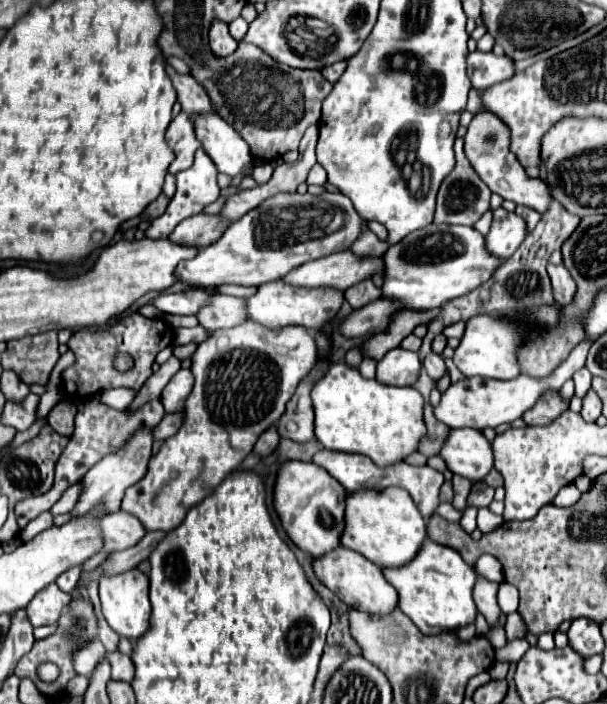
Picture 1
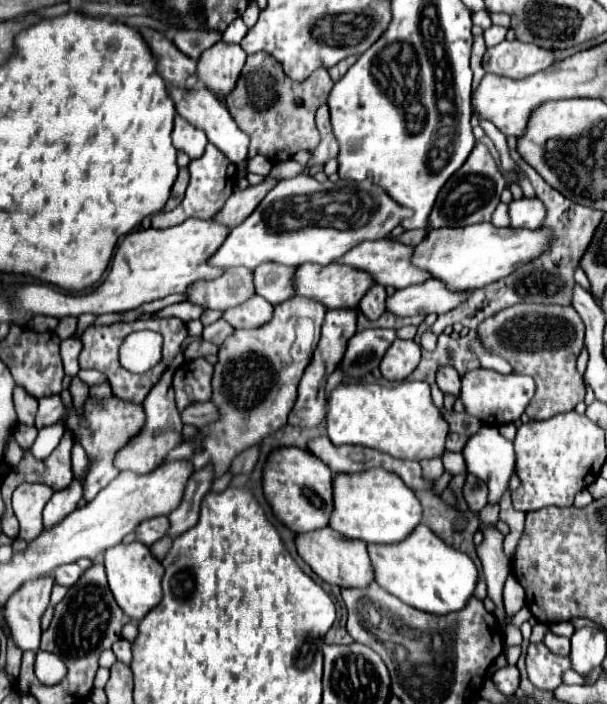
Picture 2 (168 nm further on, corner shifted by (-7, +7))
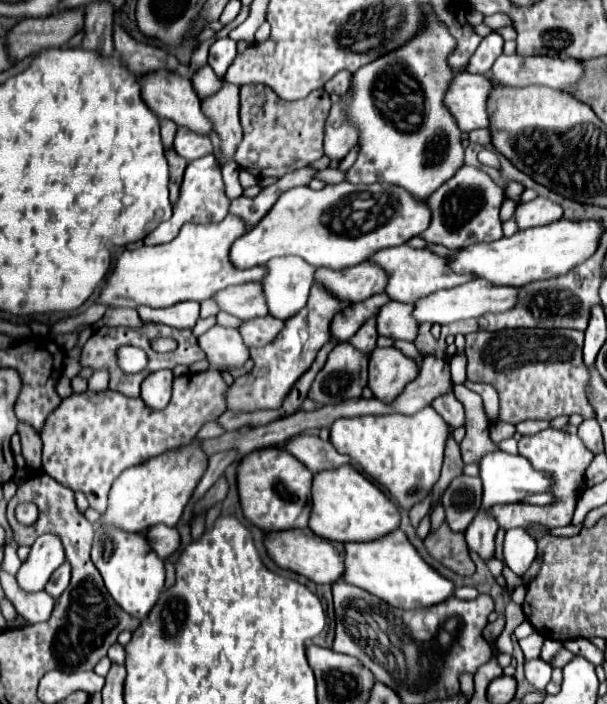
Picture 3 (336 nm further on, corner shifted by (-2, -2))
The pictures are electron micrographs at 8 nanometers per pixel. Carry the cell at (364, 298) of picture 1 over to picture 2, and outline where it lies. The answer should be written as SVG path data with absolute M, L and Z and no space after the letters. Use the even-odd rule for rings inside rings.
M376 284L374 288L370 288L368 294L360 300L360 312L368 320L378 320L386 312L384 306L386 306L386 290L380 284Z

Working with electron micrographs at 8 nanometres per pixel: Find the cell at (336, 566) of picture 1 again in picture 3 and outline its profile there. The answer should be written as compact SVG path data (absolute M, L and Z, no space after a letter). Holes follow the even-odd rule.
M291 529L291 531L279 531L279 533L269 533L265 537L265 547L269 557L283 569L295 571L299 575L305 575L307 579L315 581L317 585L323 583L337 583L343 579L345 573L345 561L343 561L343 549L339 543L327 541L319 535L315 535L311 529Z

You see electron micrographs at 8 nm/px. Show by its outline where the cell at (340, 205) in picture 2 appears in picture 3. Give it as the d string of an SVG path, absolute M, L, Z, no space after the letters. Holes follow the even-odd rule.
M343 181L313 191L303 185L281 193L269 213L233 243L229 259L235 269L249 269L265 265L273 257L297 255L313 267L339 271L367 261L379 249L403 245L425 231L429 221L427 203L415 203L401 187L385 183L351 185Z

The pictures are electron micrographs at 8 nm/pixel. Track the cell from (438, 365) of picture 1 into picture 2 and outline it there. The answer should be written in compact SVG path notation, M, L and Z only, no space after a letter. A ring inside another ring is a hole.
M442 366L436 374L436 382L444 394L452 394L456 398L460 396L460 376L452 366Z

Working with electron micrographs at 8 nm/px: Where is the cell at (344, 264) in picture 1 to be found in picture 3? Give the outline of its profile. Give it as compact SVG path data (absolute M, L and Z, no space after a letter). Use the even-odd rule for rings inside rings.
M397 245L397 247L381 249L381 251L373 253L369 257L369 261L379 265L387 273L389 281L387 281L385 293L389 295L389 299L401 301L401 303L413 303L415 299L429 295L431 291L455 287L459 283L469 281L469 279L463 279L463 275L455 275L453 271L447 271L447 267L443 267L443 259L437 257L435 253L431 253L427 249L413 249L409 245Z

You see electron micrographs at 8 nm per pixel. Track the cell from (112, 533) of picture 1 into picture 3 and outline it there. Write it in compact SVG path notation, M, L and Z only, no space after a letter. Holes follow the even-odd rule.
M153 525L147 529L145 533L151 549L161 557L167 559L173 551L177 551L179 547L179 533L175 527L167 527L167 525Z

